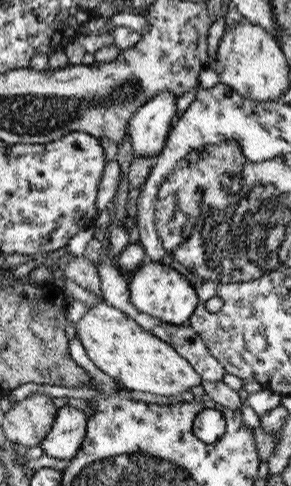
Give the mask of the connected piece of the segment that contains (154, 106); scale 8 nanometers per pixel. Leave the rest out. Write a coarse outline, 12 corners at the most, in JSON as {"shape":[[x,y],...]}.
{"shape":[[162,90],[131,116],[135,156],[162,152],[177,99]]}

